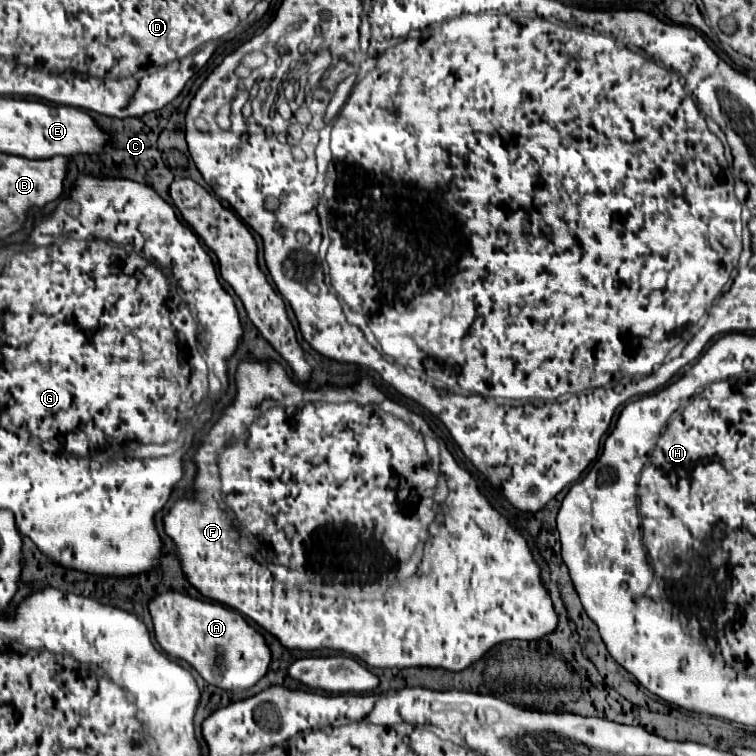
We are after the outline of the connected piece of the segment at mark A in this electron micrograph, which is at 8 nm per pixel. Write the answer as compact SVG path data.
M166 592L150 602L158 644L174 658L188 662L208 684L222 690L248 690L266 672L272 652L264 636L242 614L220 604L202 602L178 592Z

